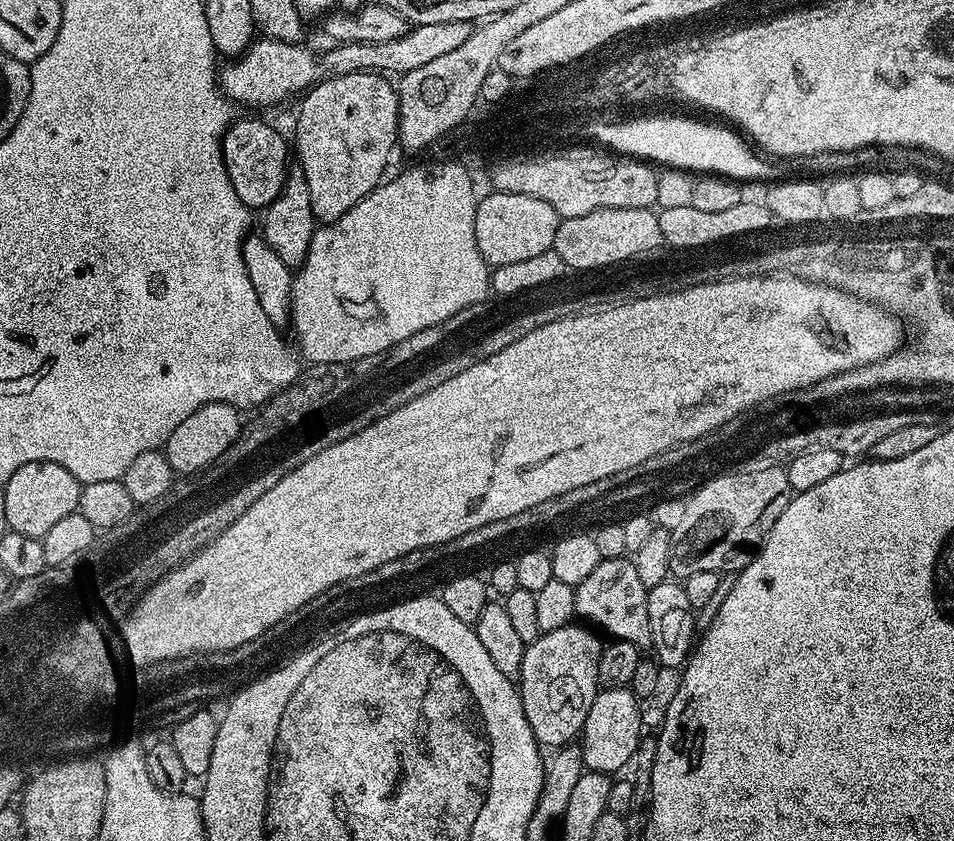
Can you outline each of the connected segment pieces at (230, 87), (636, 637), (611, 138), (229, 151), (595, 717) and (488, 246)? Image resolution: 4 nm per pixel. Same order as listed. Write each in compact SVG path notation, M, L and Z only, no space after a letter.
M469 21L430 22L409 27L394 42L366 42L365 44L336 44L333 52L320 61L303 43L291 44L267 38L253 39L248 49L219 69L220 90L237 105L249 104L252 108L268 108L287 96L303 93L313 84L325 79L326 74L334 76L355 72L378 72L381 74L403 74L458 50L462 42L470 38L474 28Z
M624 556L618 559L601 560L590 574L590 578L575 585L575 589L577 617L583 618L597 629L605 628L611 639L625 640L641 650L651 645L652 635L646 610L649 588L644 586L638 578L635 561Z
M700 118L692 121L647 120L616 127L595 127L593 132L595 143L613 153L643 158L669 169L691 170L696 174L719 174L741 182L776 182L783 177L781 168L774 164L776 162L763 155L758 156L746 144L745 137L728 136L728 132L712 132L712 128Z
M233 119L224 135L224 165L230 178L230 186L234 186L234 194L242 198L249 210L269 208L282 194L282 186L288 177L290 161L290 144L272 124L264 120Z
M601 687L596 693L594 702L590 706L590 714L586 714L586 722L582 733L582 747L584 749L584 767L590 772L607 772L616 774L619 768L626 769L633 763L633 756L642 737L640 730L641 701L636 699L631 687L606 688Z
M495 190L489 193L489 196L479 197L474 218L474 238L485 264L492 268L510 266L510 262L522 262L525 258L535 258L538 254L552 248L562 217L556 213L554 206L550 206L550 202L542 202L542 198L530 198L526 194L510 194Z

